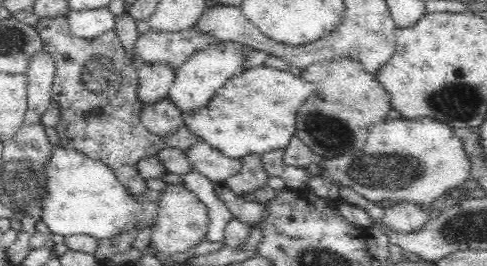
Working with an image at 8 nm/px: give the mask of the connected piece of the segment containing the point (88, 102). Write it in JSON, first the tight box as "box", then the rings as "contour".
{"box":[35,16,166,196],"contour":[[[66,16],[45,17],[37,22],[35,28],[43,38],[44,49],[56,63],[51,105],[60,107],[60,120],[55,129],[61,140],[61,146],[103,162],[133,196],[147,193],[146,180],[139,174],[138,163],[144,158],[157,156],[166,145],[163,138],[151,133],[141,124],[140,115],[144,105],[137,95],[139,85],[137,70],[140,64],[122,47],[115,30],[103,32],[91,39],[78,38],[69,31]]]}

